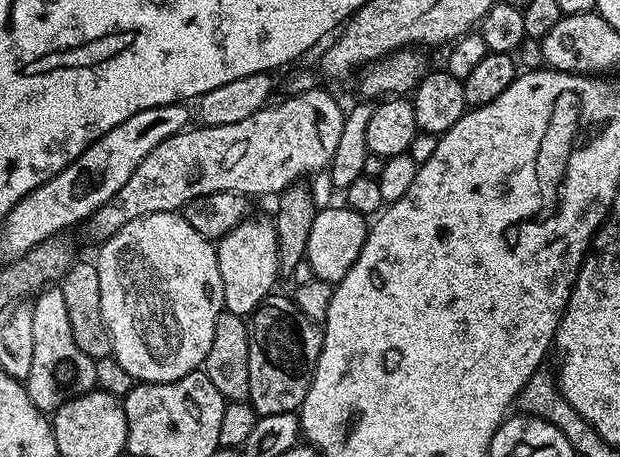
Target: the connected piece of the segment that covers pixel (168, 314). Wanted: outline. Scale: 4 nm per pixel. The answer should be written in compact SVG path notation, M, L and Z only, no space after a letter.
M180 211L156 212L147 214L143 218L135 218L127 222L111 237L100 245L101 253L95 257L95 263L99 270L99 306L103 312L103 322L111 334L113 343L113 356L127 370L127 374L133 376L134 381L147 384L162 384L163 382L175 382L187 374L198 371L204 365L208 352L211 350L212 338L215 335L216 320L220 318L225 306L223 298L223 274L219 274L218 251L211 240L199 234L198 230L189 226Z

